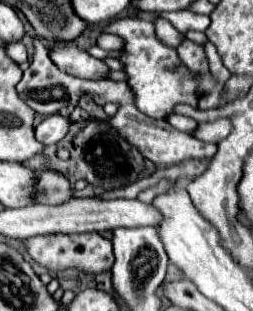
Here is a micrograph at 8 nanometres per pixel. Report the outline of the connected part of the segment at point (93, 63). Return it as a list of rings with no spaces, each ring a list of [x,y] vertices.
[[[54,44],[52,48],[48,48],[48,54],[50,60],[54,60],[54,64],[60,70],[78,78],[100,80],[104,72],[108,72],[102,60],[88,56],[84,50],[76,48],[74,44]]]

